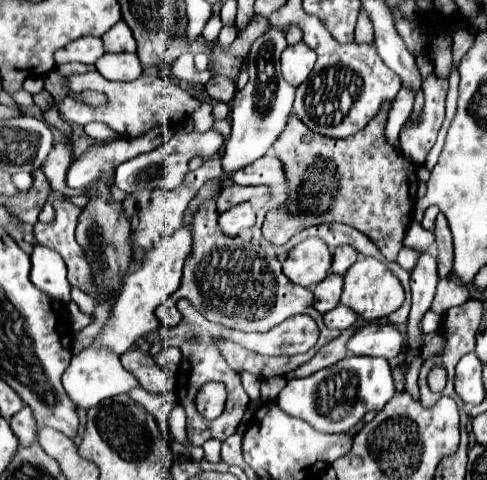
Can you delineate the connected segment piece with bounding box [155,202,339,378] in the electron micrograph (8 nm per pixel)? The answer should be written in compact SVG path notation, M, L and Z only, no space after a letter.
M207 202L207 206L203 206L203 210L199 210L199 214L195 216L195 222L193 222L195 250L191 252L191 258L187 258L187 262L183 266L183 282L181 282L179 290L171 298L167 298L159 306L159 310L155 310L155 314L163 326L175 326L177 314L179 314L177 302L181 298L185 298L207 320L223 324L225 328L243 330L243 332L271 330L281 320L287 320L295 314L307 314L319 324L319 330L321 330L317 346L313 350L309 350L307 354L273 356L273 358L263 356L263 362L259 362L259 358L251 358L251 362L247 362L247 358L231 358L231 366L239 366L239 374L249 372L259 378L285 376L287 372L295 370L299 364L311 360L313 354L321 346L325 346L327 342L337 338L339 332L329 330L323 324L323 316L313 308L311 290L289 282L289 278L281 270L281 262L273 256L267 256L265 250L255 248L249 242L243 242L241 238L227 238L225 234L221 234L219 226L217 226L217 216L219 214L215 210L215 202Z

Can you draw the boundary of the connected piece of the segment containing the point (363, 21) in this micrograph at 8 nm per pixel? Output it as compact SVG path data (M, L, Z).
M363 10L361 14L359 14L359 20L357 20L357 28L355 28L355 42L373 42L375 40L375 34L373 34L373 24L371 24L371 20L369 20L369 16L367 16L367 12Z

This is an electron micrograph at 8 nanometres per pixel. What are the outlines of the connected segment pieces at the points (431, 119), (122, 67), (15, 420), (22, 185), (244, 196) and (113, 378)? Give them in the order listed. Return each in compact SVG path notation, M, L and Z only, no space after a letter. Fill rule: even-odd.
M435 70L423 80L425 108L417 126L403 126L401 130L401 150L403 156L413 160L415 164L423 164L425 156L433 148L439 128L445 120L445 96L449 90L449 82L439 78Z
M127 52L103 54L95 62L95 66L107 80L135 80L143 72L137 54L127 54Z
M27 408L19 410L19 412L9 420L9 426L11 426L11 430L13 430L13 434L17 436L17 440L19 440L21 446L29 446L29 444L35 440L37 424L35 424L35 420L31 418L31 410L27 410Z
M19 172L12 176L13 183L21 191L27 191L31 188L33 179L31 174L26 172Z
M229 184L225 186L221 192L219 192L219 198L217 198L217 204L219 204L219 214L227 212L229 208L241 204L241 202L247 202L255 196L263 196L263 194L269 194L269 188L267 186L239 186L239 184Z
M85 348L83 352L73 356L67 372L63 374L63 388L67 390L71 400L77 404L77 408L91 408L99 404L103 398L129 392L133 386L137 386L135 378L131 378L131 374L121 366L119 354L115 354L109 348L107 350Z

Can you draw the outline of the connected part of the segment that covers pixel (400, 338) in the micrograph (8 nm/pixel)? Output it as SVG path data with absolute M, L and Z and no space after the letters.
M367 324L349 338L347 350L353 356L383 356L391 360L407 350L407 338L393 324Z

